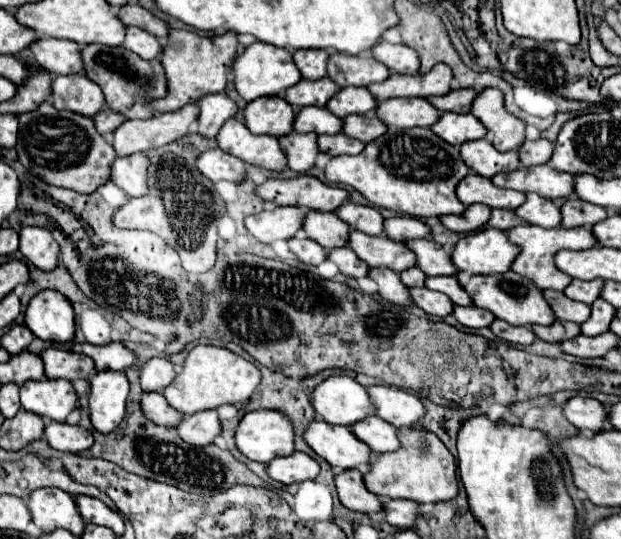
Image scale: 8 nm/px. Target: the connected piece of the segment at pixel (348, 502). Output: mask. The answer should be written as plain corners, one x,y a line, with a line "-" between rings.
347,469
335,475
335,487
343,507
359,513
383,513
379,497
367,491
363,475
357,469

